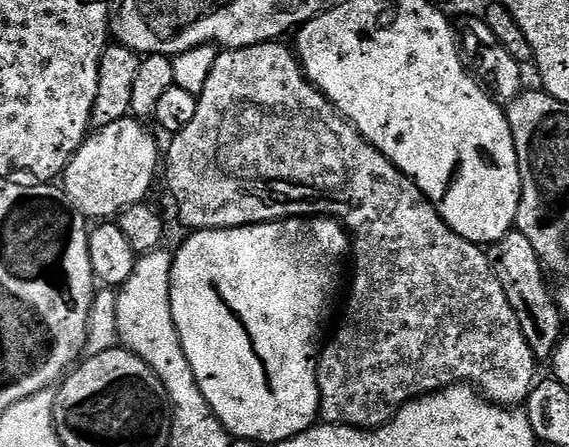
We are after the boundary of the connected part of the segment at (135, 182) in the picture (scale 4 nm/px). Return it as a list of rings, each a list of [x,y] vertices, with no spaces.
[[[133,116],[116,120],[102,130],[94,130],[70,158],[60,178],[60,186],[71,206],[87,220],[110,220],[138,202],[146,202],[146,193],[154,186],[154,173],[160,170],[158,142],[145,130],[143,123]]]

